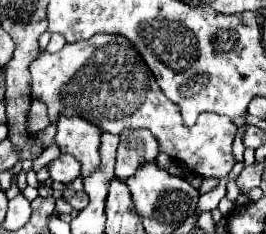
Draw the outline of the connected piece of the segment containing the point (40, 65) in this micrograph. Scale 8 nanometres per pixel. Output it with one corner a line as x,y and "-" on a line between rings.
96,34
90,40
66,44
54,54
40,50
38,58
30,64
30,72
30,98
46,104
50,124
56,124
64,114
80,116
112,134
146,128
156,136
162,152
202,178
224,178
236,164
232,156
236,124
228,116
204,112
194,126
186,128
178,104
172,104
172,100
160,92
142,56
122,36

